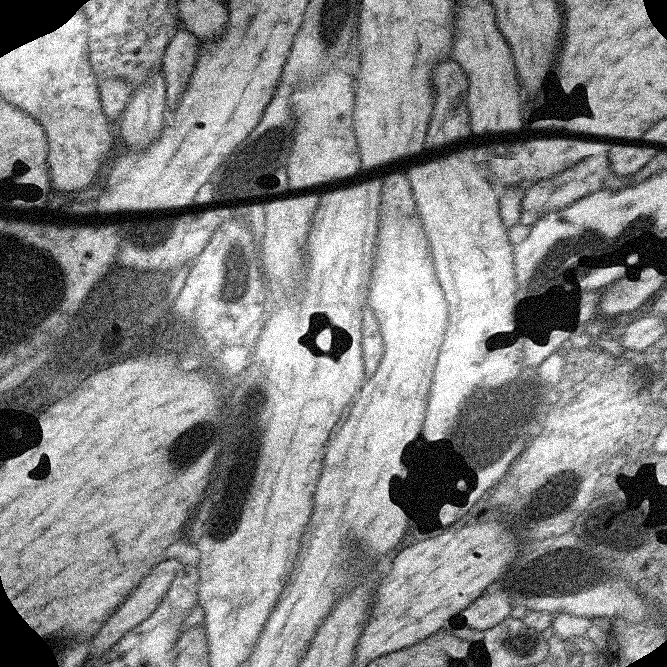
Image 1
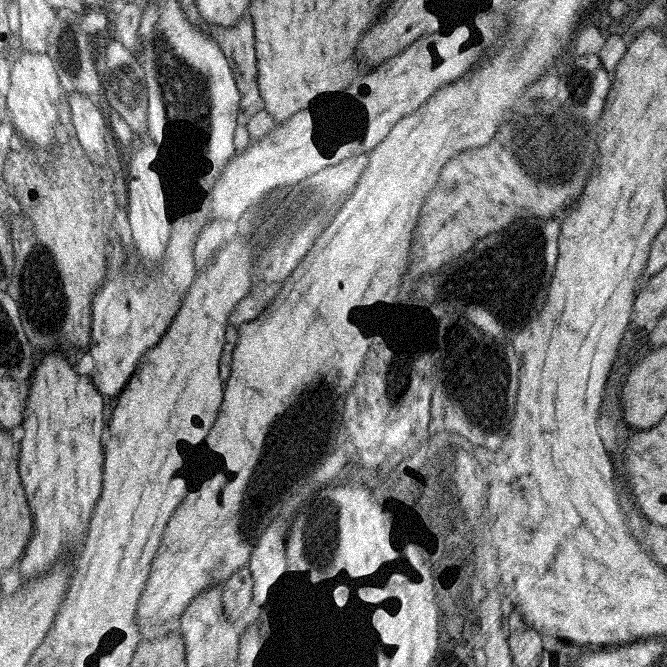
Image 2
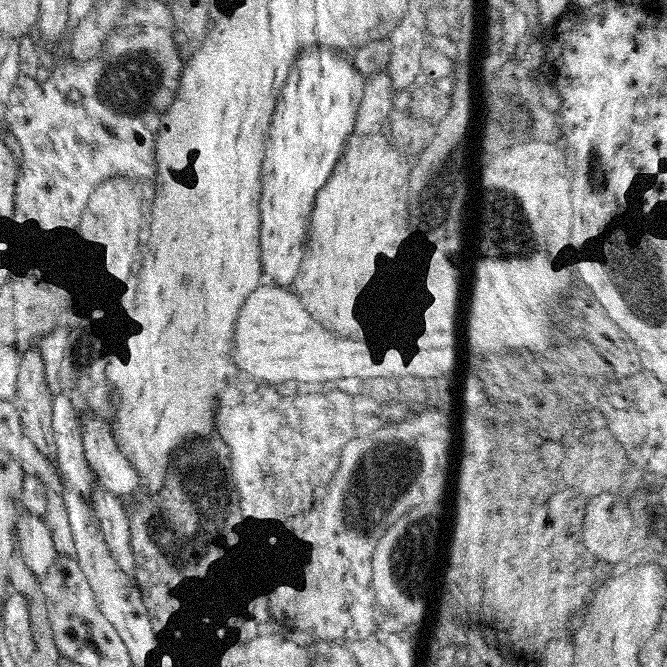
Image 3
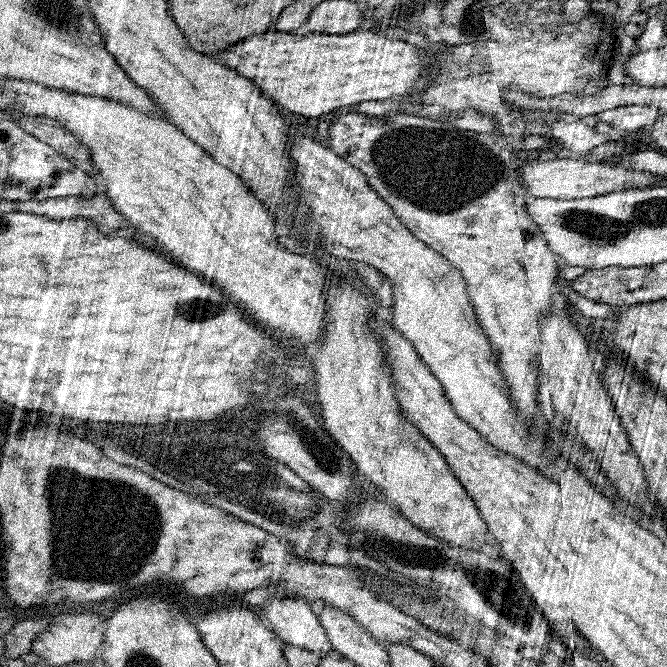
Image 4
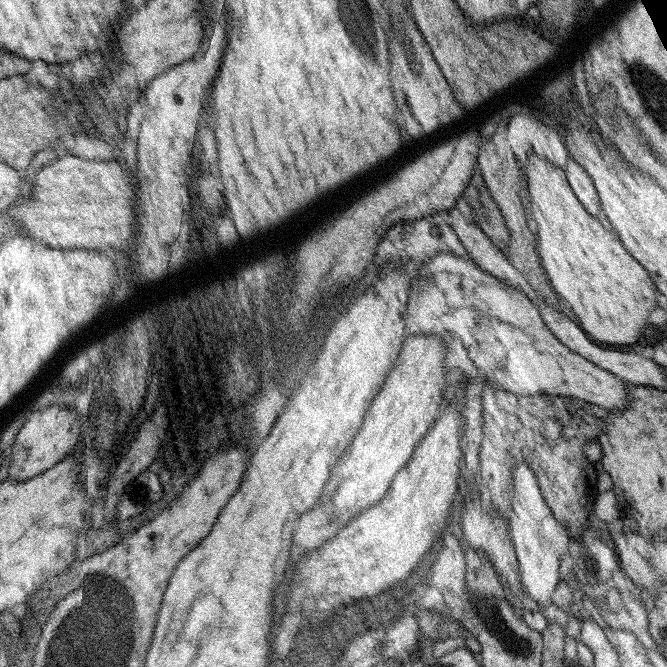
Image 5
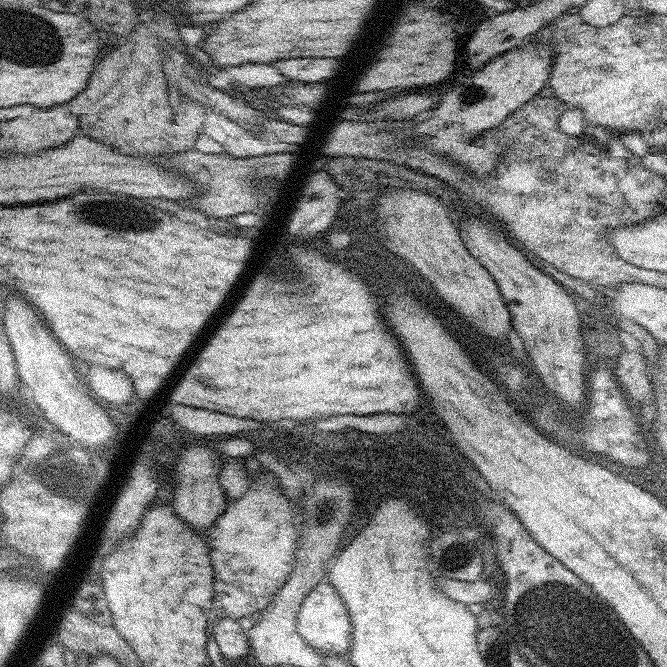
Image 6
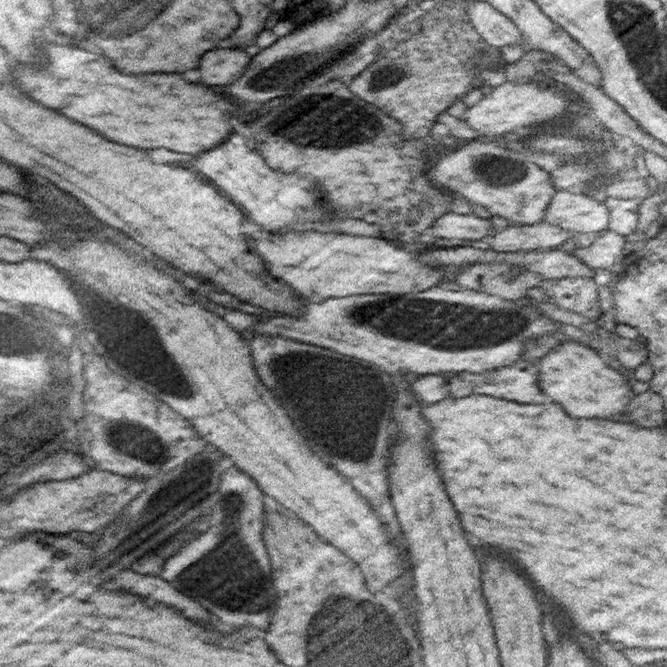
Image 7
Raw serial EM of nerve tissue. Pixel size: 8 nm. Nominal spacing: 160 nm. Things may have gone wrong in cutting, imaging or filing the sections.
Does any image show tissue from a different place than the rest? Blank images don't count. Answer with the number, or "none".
3

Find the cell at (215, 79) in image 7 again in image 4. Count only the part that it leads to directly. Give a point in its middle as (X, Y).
(334, 15)

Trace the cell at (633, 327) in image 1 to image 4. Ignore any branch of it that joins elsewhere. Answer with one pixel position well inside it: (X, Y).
(628, 118)

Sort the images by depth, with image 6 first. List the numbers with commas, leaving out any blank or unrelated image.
6, 5, 4, 1, 2, 7

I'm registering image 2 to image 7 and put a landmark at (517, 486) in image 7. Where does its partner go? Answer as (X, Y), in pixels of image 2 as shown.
(337, 25)

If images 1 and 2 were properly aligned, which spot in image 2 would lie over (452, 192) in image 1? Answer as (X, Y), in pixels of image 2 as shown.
(303, 141)

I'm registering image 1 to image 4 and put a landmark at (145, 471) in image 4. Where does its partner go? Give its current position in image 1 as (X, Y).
(80, 323)

